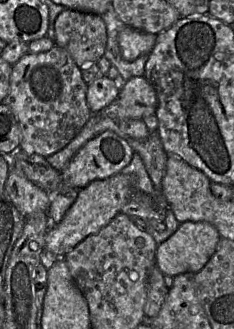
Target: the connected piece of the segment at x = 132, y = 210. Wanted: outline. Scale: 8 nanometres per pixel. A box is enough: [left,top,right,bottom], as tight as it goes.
[119,152,180,245]

